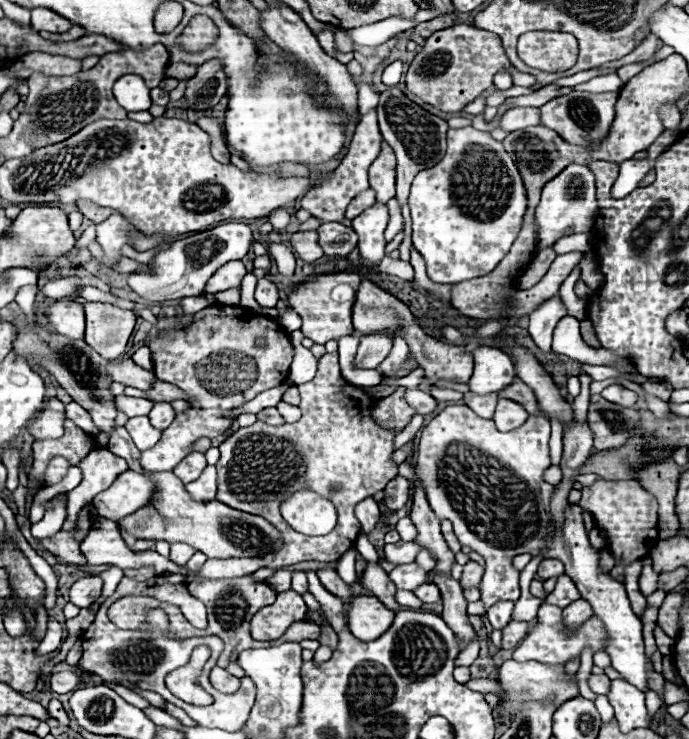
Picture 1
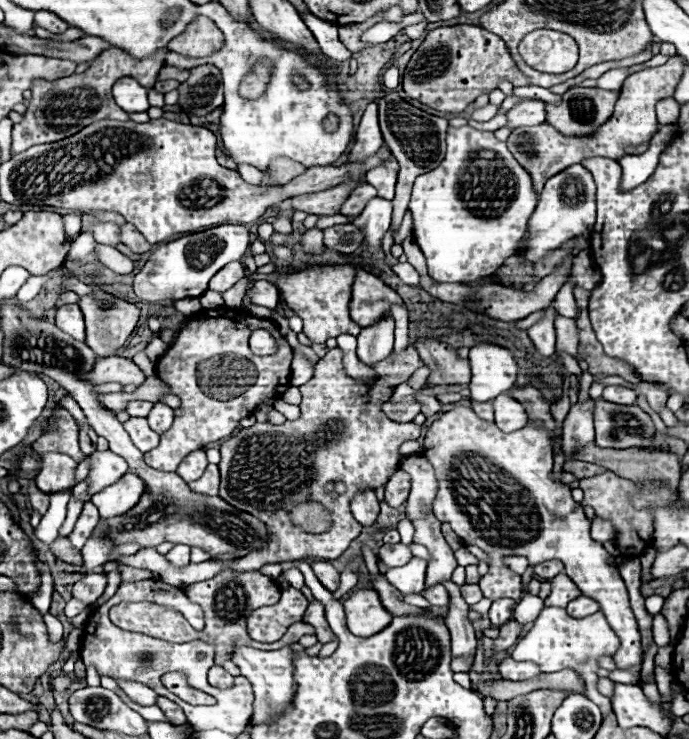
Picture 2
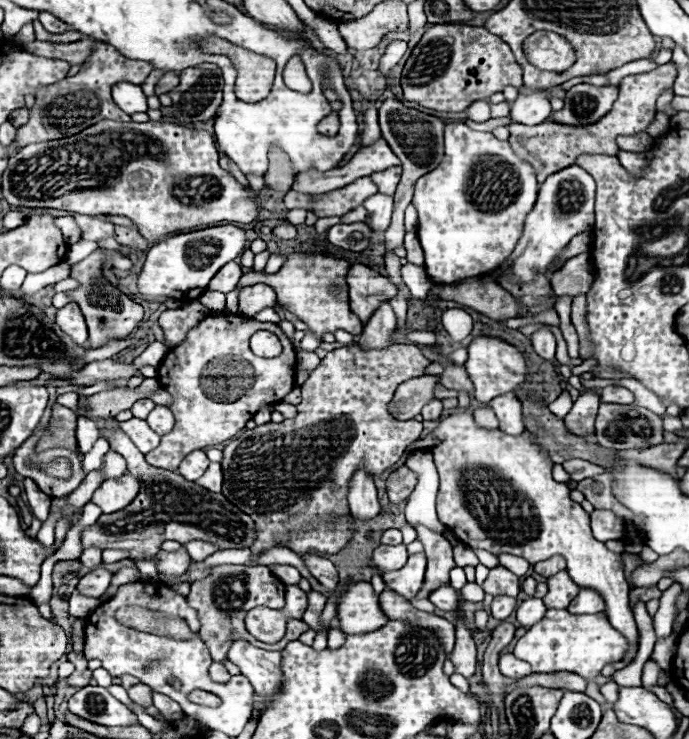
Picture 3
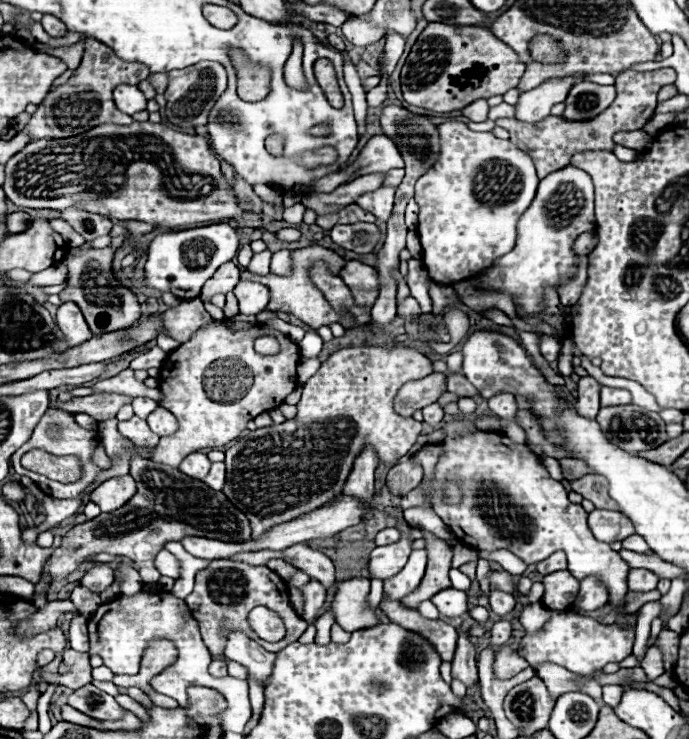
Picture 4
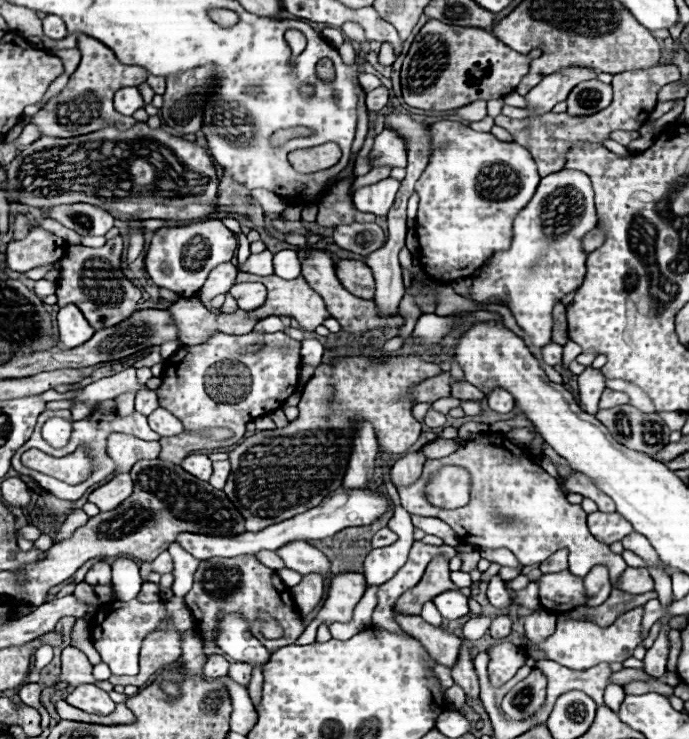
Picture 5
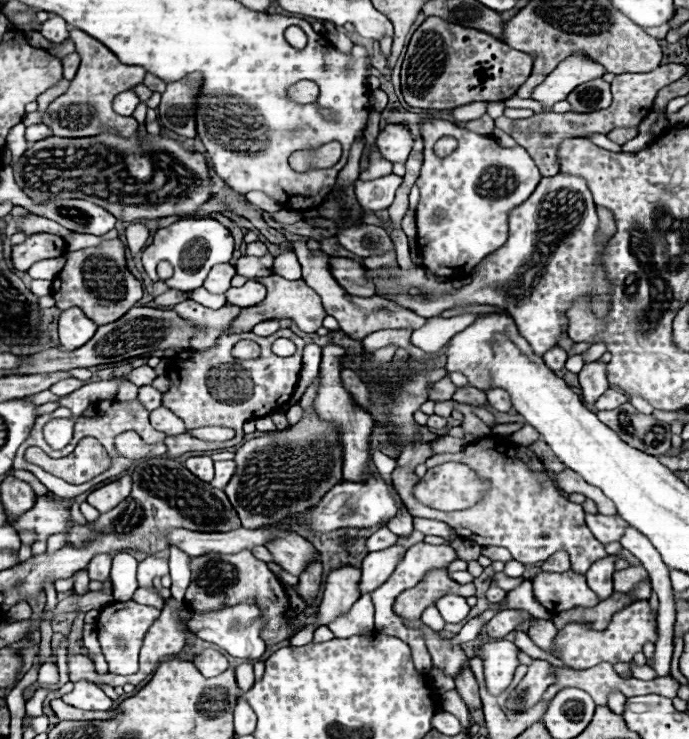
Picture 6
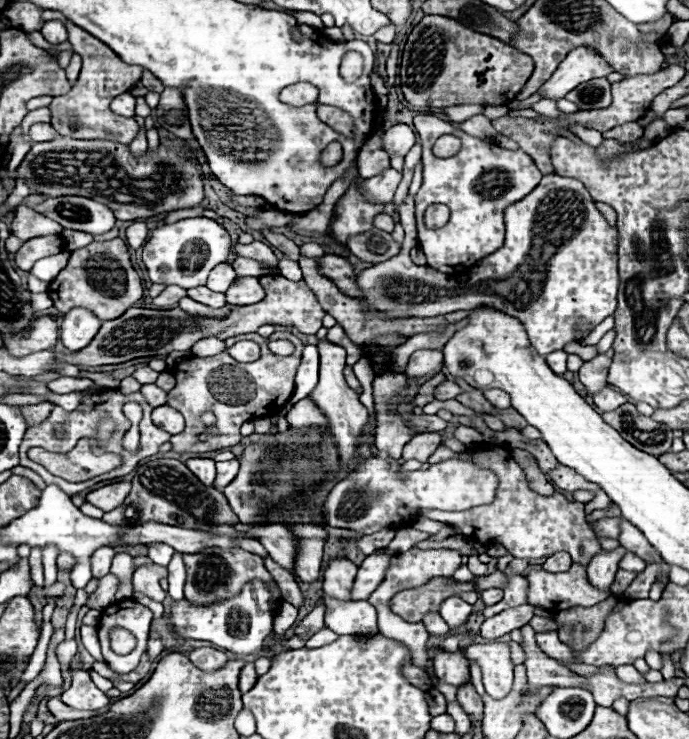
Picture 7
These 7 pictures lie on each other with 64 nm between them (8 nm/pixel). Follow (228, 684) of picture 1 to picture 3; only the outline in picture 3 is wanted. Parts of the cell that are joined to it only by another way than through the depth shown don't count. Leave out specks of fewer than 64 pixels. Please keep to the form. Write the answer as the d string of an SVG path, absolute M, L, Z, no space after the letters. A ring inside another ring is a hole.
M214 662L214 664L210 666L210 678L212 678L214 682L228 682L232 676L226 672L224 664L220 664L220 662L216 664L216 662Z

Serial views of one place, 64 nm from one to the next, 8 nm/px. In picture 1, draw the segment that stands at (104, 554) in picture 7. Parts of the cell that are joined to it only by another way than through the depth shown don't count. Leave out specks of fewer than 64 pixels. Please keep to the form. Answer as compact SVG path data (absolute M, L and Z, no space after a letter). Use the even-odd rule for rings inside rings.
M98 576L80 578L70 588L70 602L78 608L88 608L102 594L102 580Z

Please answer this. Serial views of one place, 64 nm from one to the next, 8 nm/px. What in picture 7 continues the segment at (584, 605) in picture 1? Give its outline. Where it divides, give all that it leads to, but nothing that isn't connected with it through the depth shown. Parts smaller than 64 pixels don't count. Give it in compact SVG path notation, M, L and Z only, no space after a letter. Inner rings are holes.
M620 546L612 552L600 552L596 554L590 564L588 564L588 580L592 586L596 586L598 590L610 590L612 582L614 582L614 574L618 572L618 562L622 560L622 556L626 554L626 550Z

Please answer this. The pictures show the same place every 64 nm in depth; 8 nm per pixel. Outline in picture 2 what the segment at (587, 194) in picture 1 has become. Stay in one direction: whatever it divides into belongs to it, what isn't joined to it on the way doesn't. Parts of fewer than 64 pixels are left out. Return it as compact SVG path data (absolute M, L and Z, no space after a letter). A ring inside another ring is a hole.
M574 164L546 182L546 186L538 198L538 206L536 206L534 214L530 216L528 242L526 242L526 250L522 250L520 256L526 262L536 262L542 256L546 256L550 250L556 250L566 240L590 232L594 222L596 222L594 178L584 166Z

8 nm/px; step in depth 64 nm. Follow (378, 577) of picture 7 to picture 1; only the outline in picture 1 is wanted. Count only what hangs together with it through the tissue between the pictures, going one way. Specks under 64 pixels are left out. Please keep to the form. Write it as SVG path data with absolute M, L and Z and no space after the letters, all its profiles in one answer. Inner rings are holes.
M396 542L396 544L386 544L384 546L384 554L386 560L392 564L410 564L416 560L416 554L420 552L422 546L418 546L416 542Z

